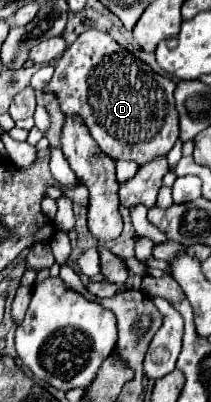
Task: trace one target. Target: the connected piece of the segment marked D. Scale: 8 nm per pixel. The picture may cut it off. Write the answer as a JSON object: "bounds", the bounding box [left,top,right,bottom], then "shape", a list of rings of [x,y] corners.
{"bounds":[42,29,178,167],"shape":[[[90,29],[56,61],[54,77],[42,91],[58,99],[60,111],[66,117],[78,115],[82,119],[102,153],[114,161],[136,161],[142,167],[166,155],[178,139],[174,87],[172,79],[152,71],[108,33]]]}

